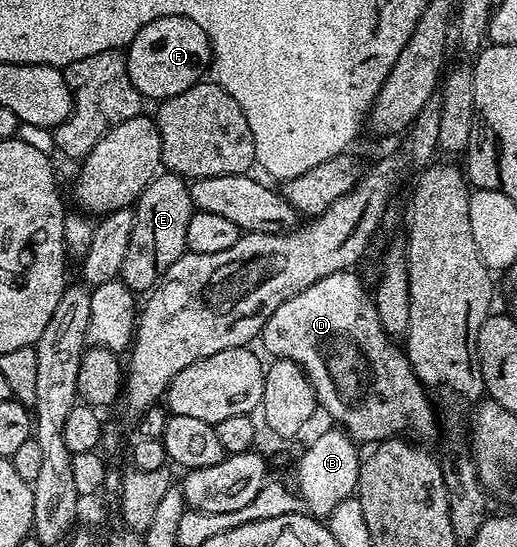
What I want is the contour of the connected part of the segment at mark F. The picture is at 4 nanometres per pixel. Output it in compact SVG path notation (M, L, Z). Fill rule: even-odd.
M157 16L155 22L147 22L135 34L125 52L127 74L146 101L160 102L175 94L183 94L191 86L202 83L201 76L210 71L213 47L207 34L186 16Z

